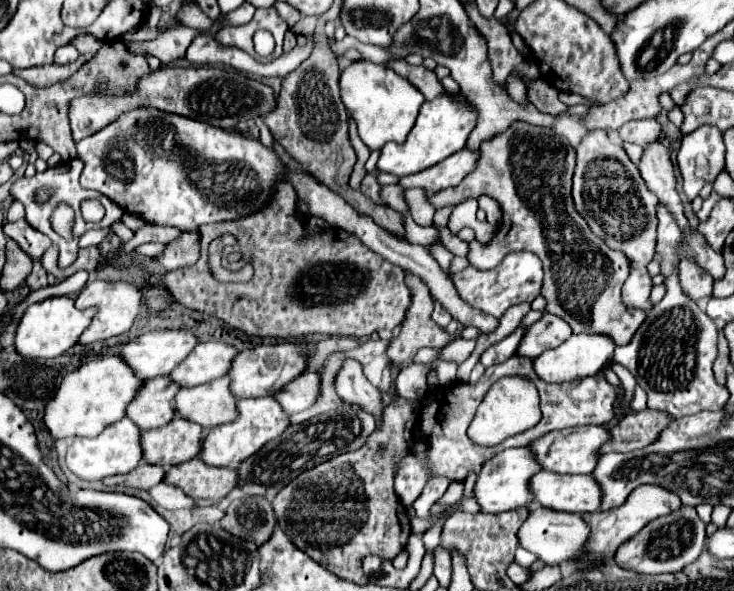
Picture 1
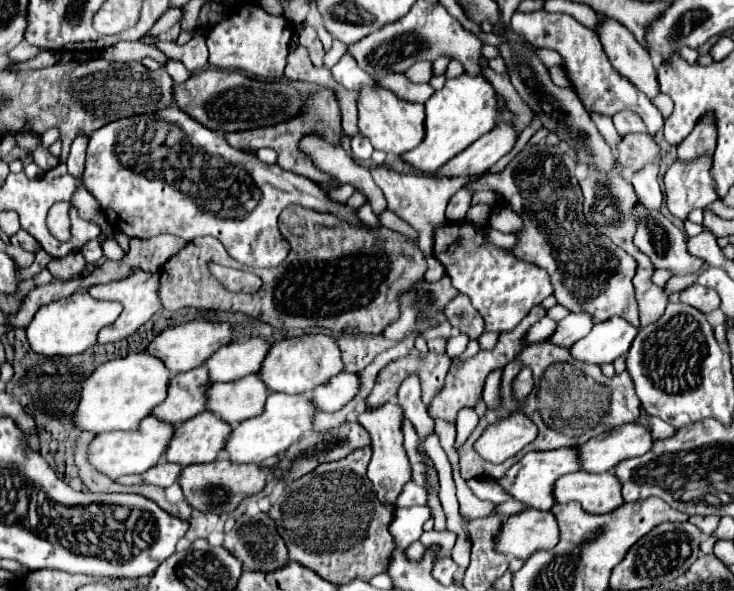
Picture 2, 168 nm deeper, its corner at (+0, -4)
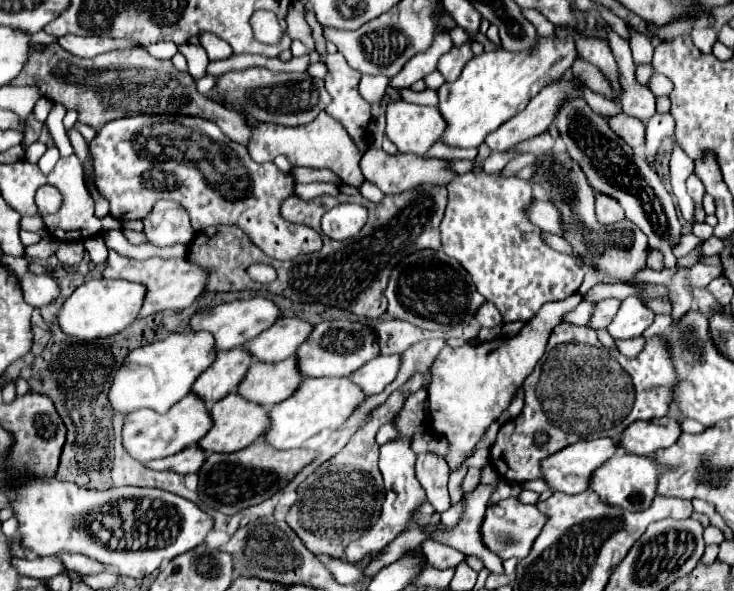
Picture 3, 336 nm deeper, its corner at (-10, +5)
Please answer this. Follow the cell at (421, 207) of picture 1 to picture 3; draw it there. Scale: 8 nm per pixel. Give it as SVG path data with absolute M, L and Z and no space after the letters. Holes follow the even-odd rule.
M368 148L360 160L364 178L376 184L384 194L402 194L420 184L448 184L456 174L446 168L446 162L438 158L424 158L412 154L386 154L382 148Z

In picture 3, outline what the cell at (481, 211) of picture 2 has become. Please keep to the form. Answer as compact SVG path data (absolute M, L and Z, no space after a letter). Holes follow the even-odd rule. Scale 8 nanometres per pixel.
M525 153L517 156L510 161L502 170L503 176L518 175L524 179L530 179L532 176L531 166L536 161L536 157L533 154Z

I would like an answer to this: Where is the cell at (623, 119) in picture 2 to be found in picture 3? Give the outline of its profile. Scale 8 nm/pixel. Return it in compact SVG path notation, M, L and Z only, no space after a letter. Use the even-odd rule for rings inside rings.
M608 28L608 44L612 48L612 54L618 64L618 74L620 74L620 104L622 110L628 116L634 116L642 122L650 120L656 112L656 96L636 80L636 64L632 60L632 52L626 40L622 40L618 34L614 34Z

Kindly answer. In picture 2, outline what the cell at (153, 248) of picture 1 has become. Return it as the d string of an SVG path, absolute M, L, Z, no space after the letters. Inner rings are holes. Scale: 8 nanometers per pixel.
M106 241L104 243L104 255L108 259L122 259L124 257L124 249L116 241Z

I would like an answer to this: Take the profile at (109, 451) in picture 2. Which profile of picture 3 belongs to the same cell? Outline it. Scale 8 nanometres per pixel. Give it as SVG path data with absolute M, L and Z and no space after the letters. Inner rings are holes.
M192 392L186 398L182 398L176 406L172 406L172 410L168 410L168 414L156 414L154 410L144 410L144 408L130 412L124 422L122 438L124 438L124 448L128 450L128 454L132 454L140 462L148 462L154 458L172 456L180 450L184 450L186 446L198 444L198 440L204 438L204 434L210 428L212 428L210 408L204 398L200 398L198 394Z

